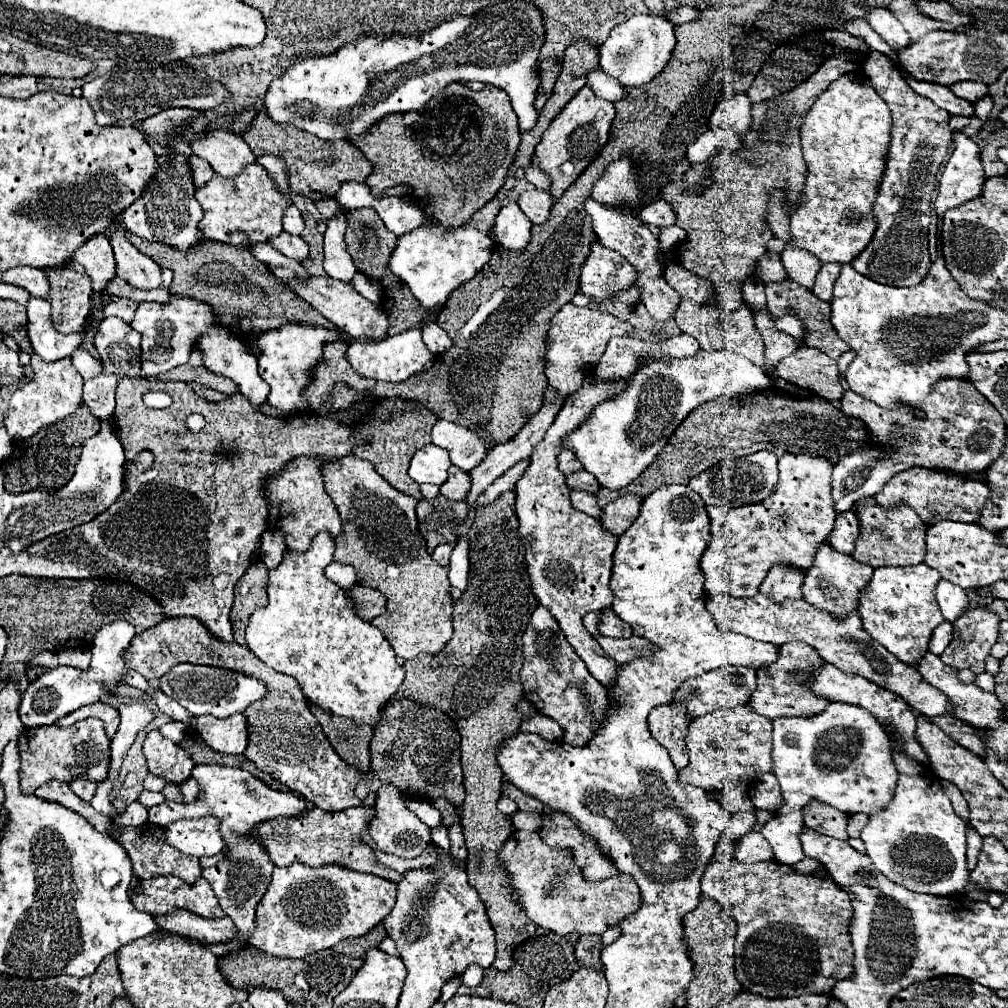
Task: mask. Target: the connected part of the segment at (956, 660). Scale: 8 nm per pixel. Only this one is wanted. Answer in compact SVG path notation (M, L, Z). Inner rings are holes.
M988 606L972 608L954 622L954 640L942 652L940 660L958 670L984 670L984 658L998 638L998 624L998 614Z

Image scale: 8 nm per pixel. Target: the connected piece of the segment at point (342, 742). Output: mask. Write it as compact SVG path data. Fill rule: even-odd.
M312 708L312 714L316 716L316 720L320 722L320 726L324 728L326 738L330 740L332 748L346 758L346 764L356 766L358 772L368 772L370 770L370 754L368 754L368 746L370 746L370 730L356 730L352 720L334 716L326 710L316 710Z

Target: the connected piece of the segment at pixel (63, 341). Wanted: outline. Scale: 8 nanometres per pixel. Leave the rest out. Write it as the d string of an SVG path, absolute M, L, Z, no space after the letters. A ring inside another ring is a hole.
M30 296L28 304L28 332L32 348L46 360L56 362L62 358L68 358L80 344L82 344L82 332L86 332L86 324L90 324L90 316L84 320L84 328L70 334L70 336L58 336L58 332L52 326L50 320L50 304L44 298Z

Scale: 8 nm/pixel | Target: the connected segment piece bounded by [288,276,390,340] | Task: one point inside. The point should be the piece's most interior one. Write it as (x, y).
(339, 302)

